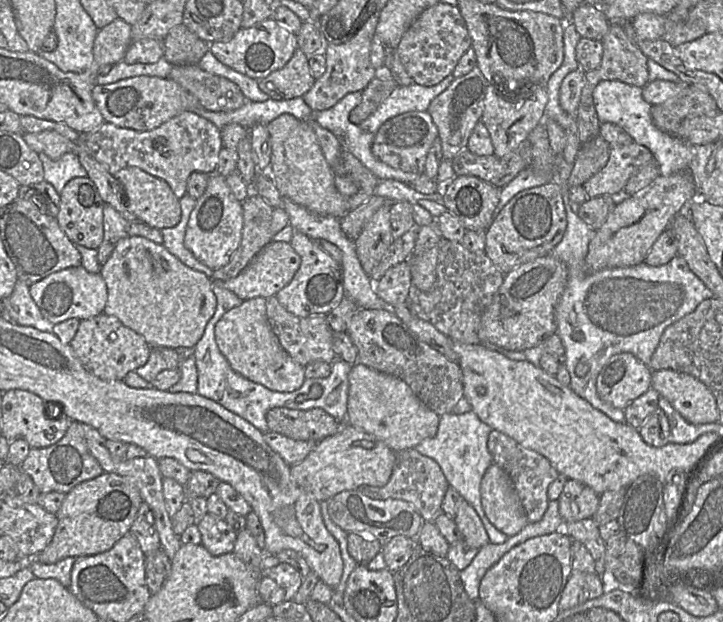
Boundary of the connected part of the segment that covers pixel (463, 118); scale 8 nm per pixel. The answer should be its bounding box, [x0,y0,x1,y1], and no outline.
[427,66,488,159]

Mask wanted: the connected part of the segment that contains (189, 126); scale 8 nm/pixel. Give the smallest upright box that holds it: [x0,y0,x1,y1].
[81,112,223,199]

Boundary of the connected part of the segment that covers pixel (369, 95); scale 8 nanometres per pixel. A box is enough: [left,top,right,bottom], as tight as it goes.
[350,78,398,123]

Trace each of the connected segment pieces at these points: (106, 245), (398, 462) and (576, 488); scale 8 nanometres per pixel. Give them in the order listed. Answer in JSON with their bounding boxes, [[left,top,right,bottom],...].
[[98,205,162,264],[357,448,449,522],[558,479,599,522]]

